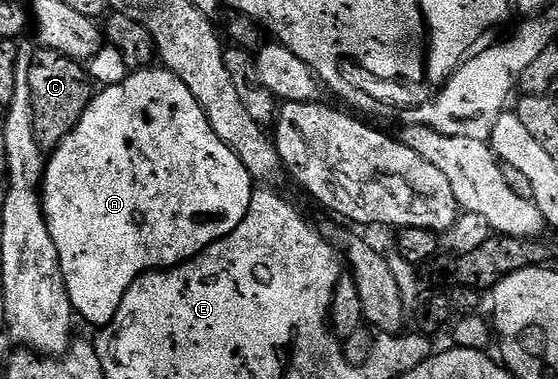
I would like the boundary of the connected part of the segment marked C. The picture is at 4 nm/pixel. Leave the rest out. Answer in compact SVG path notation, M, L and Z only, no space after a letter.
M45 47L28 57L28 91L32 91L32 135L43 151L53 151L76 127L92 100L92 81L79 62Z

